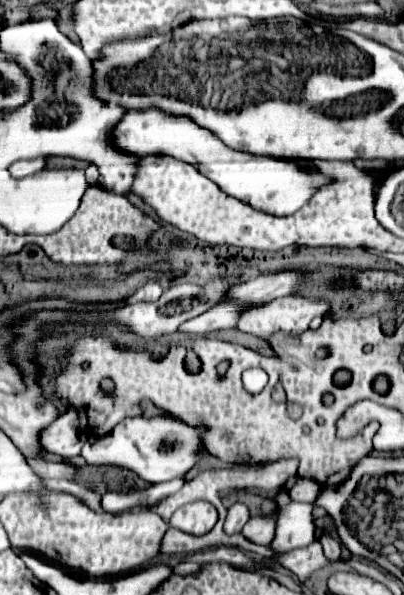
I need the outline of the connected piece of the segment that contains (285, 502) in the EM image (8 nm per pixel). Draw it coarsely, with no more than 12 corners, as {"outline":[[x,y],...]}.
{"outline":[[281,489],[274,497],[274,555],[316,539],[312,505],[293,501]]}

